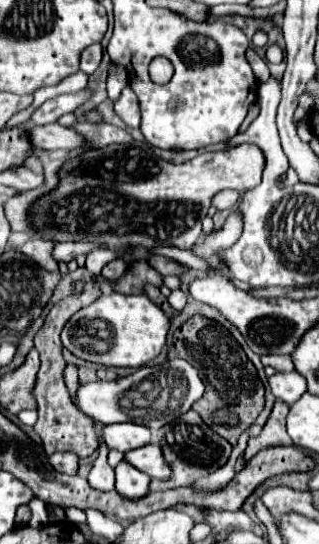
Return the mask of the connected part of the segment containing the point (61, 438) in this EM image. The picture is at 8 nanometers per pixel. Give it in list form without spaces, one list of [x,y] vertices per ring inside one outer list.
[[[92,277],[88,283],[86,283],[86,289],[80,293],[80,295],[74,295],[74,297],[64,297],[62,301],[58,301],[50,313],[46,315],[46,321],[44,321],[44,327],[36,333],[34,337],[34,347],[36,351],[40,353],[40,371],[38,371],[38,377],[36,377],[36,389],[34,389],[34,397],[38,401],[38,421],[34,425],[34,431],[40,435],[42,439],[42,445],[46,449],[48,455],[56,453],[56,451],[72,451],[76,453],[78,457],[88,457],[96,451],[98,447],[98,441],[96,441],[96,435],[94,435],[94,427],[92,427],[92,421],[82,415],[70,401],[70,395],[68,395],[68,389],[64,385],[64,377],[62,377],[62,371],[66,367],[66,361],[62,357],[62,341],[60,341],[60,333],[64,329],[64,325],[68,323],[68,319],[82,307],[90,305],[92,301],[96,301],[100,295],[100,277]]]

